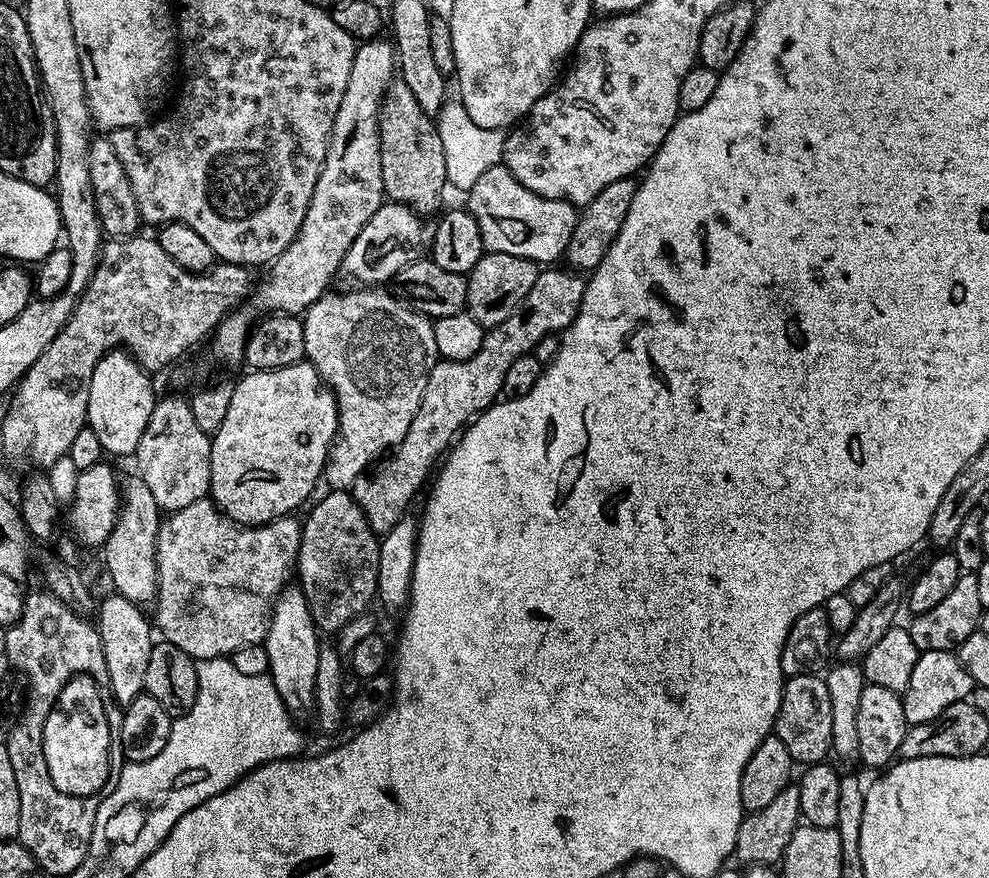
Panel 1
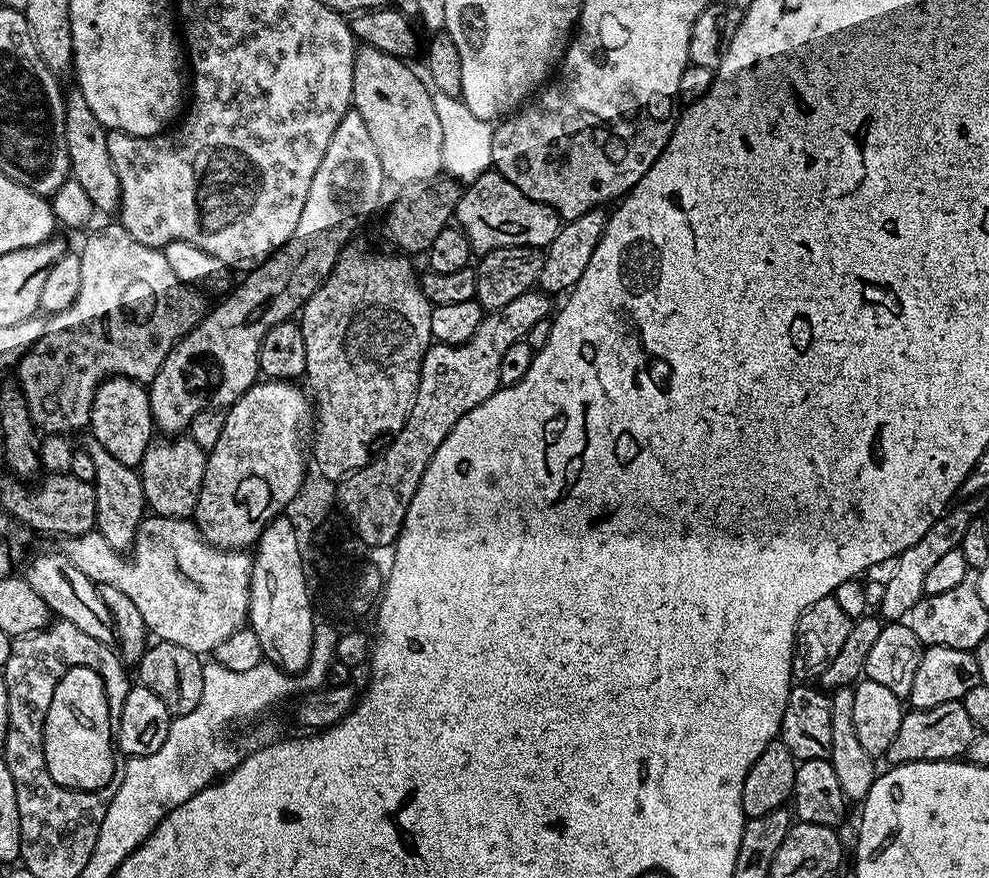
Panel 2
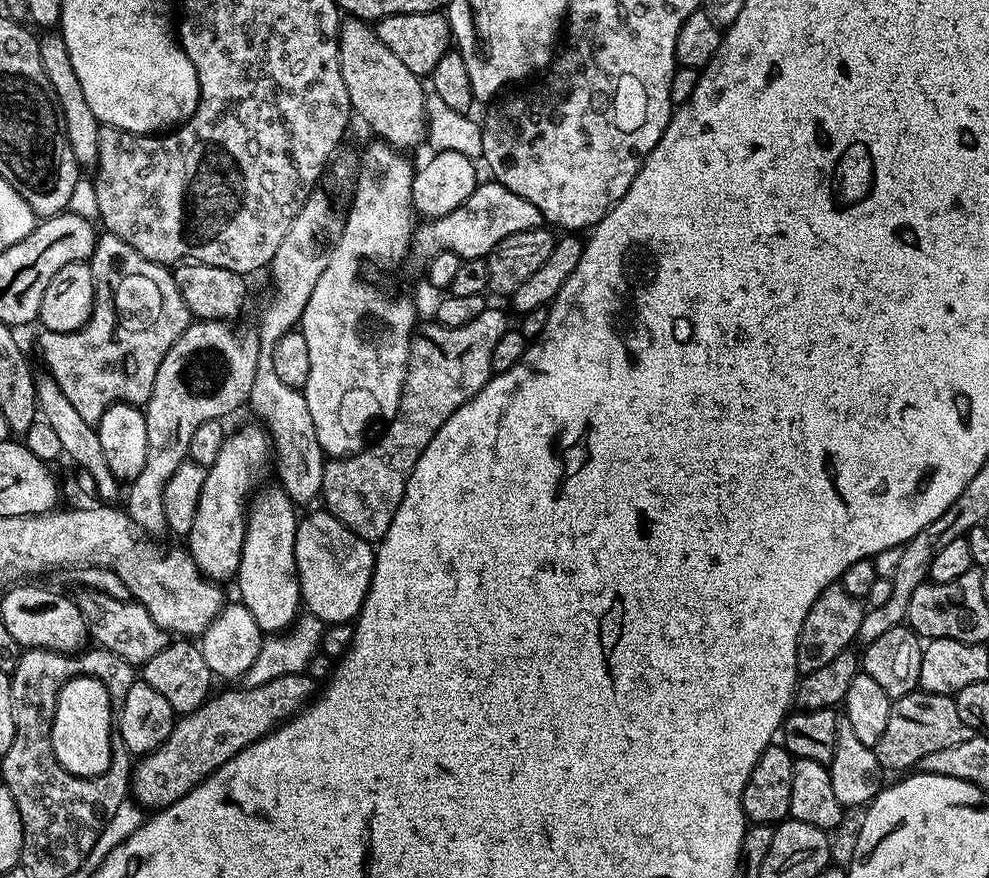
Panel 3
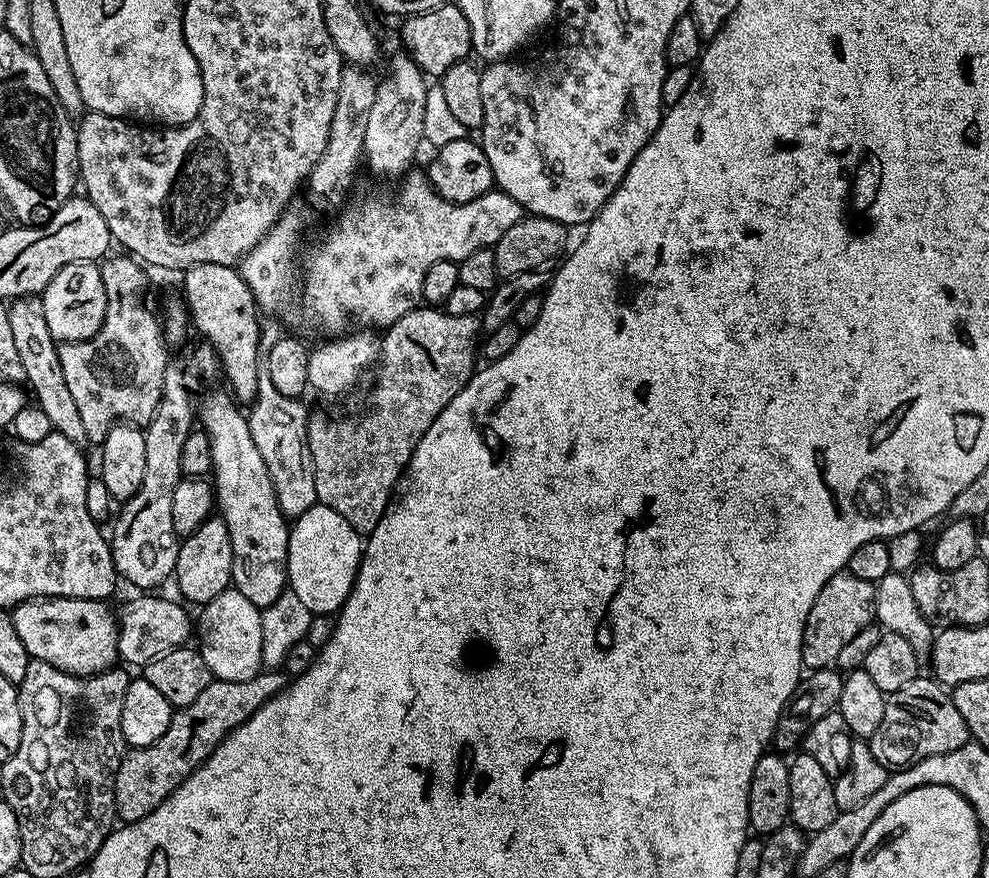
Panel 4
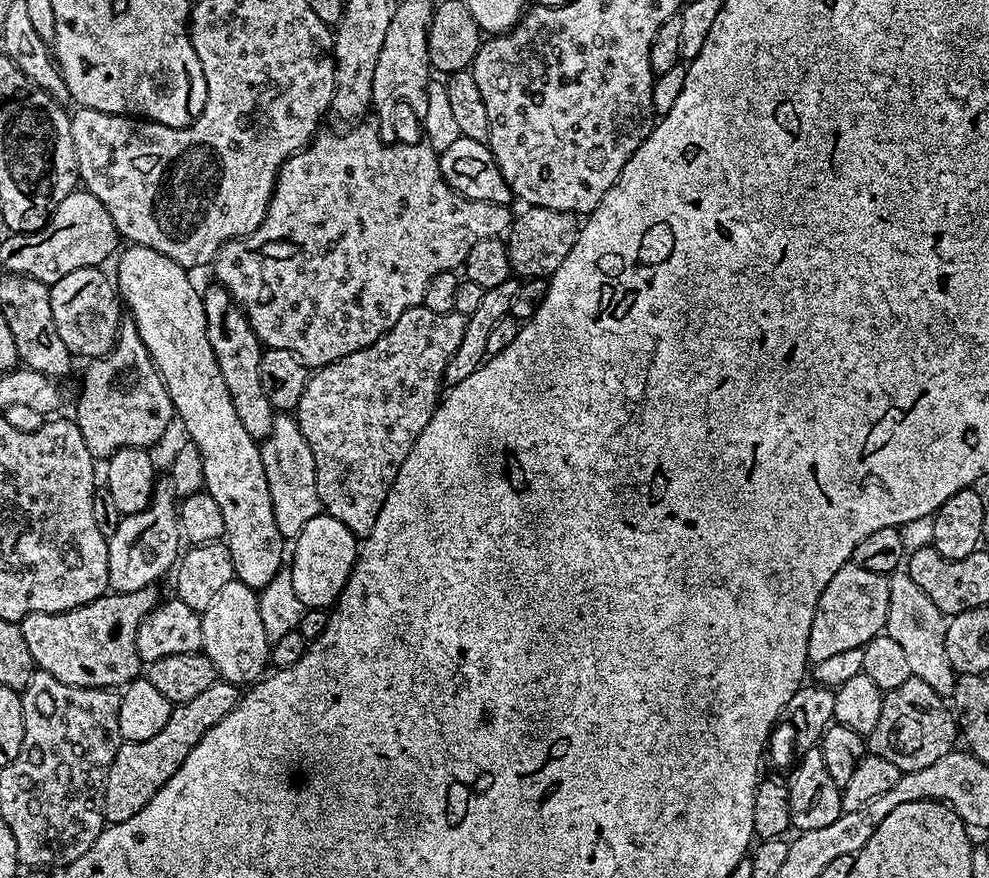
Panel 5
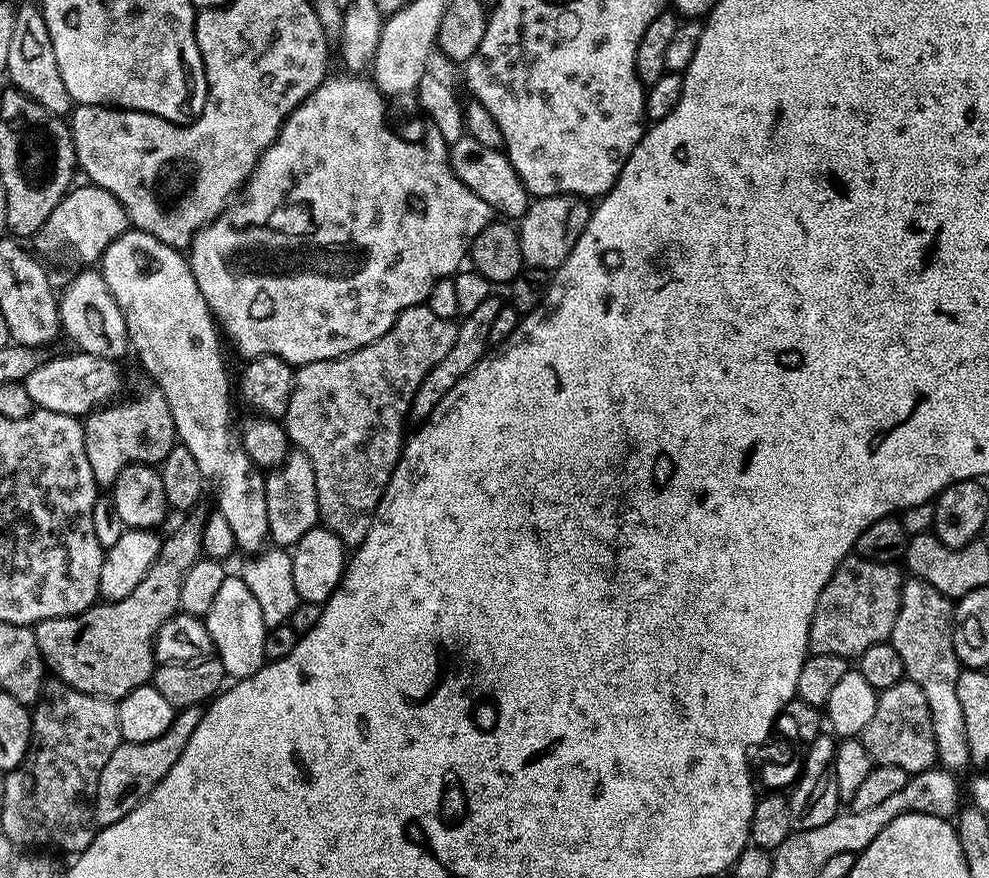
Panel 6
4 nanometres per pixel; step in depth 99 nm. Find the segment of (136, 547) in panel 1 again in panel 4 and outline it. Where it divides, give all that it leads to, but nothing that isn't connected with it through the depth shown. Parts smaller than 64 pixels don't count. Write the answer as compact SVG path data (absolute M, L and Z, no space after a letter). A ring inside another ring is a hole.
M25 298L23 300L13 300L8 304L8 317L10 318L10 330L14 333L14 346L18 350L18 358L22 358L22 370L24 371L24 380L26 381L27 387L30 389L32 387L32 392L36 395L36 400L34 400L35 407L41 408L46 414L46 418L50 418L52 423L52 431L61 432L66 438L70 438L70 442L75 444L83 445L85 441L88 440L88 435L86 434L86 426L82 426L82 418L78 414L78 406L74 403L74 398L70 398L70 389L66 386L66 377L62 374L62 366L60 365L60 359L58 358L58 342L50 334L50 326L46 326L46 310L44 309L44 301L40 298Z

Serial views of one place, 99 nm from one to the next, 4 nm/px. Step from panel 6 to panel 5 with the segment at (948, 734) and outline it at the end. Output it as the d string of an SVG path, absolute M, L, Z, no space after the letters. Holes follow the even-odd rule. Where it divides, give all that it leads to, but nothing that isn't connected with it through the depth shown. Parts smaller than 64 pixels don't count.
M897 570L888 576L890 586L890 610L886 610L886 626L884 632L906 654L912 674L930 690L934 690L939 696L948 698L955 693L957 672L950 666L950 658L946 658L946 630L948 620L944 612L930 602L930 597L914 583L907 571Z

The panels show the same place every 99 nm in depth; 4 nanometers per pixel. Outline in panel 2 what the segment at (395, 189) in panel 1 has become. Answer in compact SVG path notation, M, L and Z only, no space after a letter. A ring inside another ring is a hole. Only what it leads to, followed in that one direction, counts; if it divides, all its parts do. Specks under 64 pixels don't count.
M367 46L357 47L354 58L352 108L366 122L385 177L391 183L404 184L400 186L427 184L437 179L444 167L442 126L434 110L433 89L408 64L401 57Z

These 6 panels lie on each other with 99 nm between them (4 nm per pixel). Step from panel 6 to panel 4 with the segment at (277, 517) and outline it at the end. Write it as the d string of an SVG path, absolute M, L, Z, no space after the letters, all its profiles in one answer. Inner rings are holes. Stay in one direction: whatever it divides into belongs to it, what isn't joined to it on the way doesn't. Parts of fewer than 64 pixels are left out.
M261 371L258 378L258 394L247 409L250 438L254 438L254 446L258 446L258 454L262 454L262 462L266 462L266 470L272 479L274 494L278 498L278 506L285 517L297 518L306 514L306 510L317 504L316 487L314 486L314 462L310 454L308 441L309 409L304 409L303 399L281 394L270 382L268 371Z

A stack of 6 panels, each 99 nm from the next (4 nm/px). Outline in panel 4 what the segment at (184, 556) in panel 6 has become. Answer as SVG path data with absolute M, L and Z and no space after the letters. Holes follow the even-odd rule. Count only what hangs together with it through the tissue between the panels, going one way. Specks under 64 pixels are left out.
M45 598L17 604L10 615L14 630L18 630L18 638L22 638L22 646L26 646L31 659L50 662L50 666L75 676L97 676L113 667L120 655L118 616L108 606L102 600Z

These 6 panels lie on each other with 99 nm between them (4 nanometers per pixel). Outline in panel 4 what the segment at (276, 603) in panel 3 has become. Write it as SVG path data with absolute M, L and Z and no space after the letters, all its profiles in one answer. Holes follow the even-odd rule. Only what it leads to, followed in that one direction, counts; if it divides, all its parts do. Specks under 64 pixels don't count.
M227 391L224 392L210 393L204 404L202 400L198 408L198 424L210 438L214 453L210 476L214 481L219 515L230 534L232 584L246 594L256 608L263 610L286 591L290 524L278 506L266 462L262 462L254 438L250 438L248 417L241 405Z

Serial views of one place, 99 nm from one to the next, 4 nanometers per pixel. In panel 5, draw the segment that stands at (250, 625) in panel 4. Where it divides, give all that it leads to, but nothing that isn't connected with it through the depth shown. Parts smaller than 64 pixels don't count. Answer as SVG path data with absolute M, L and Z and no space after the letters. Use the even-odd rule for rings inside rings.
M232 579L210 601L210 606L200 613L202 622L202 651L214 662L216 675L237 686L251 686L265 675L268 668L270 641L262 627L262 613L258 611L260 601L257 589Z

